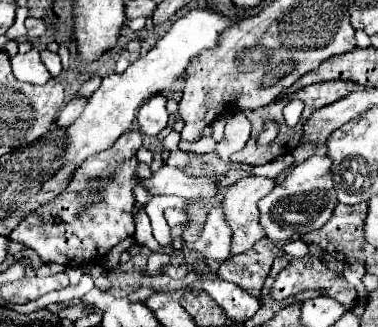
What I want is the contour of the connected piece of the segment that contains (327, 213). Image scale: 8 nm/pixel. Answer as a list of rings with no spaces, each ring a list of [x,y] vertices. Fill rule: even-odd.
[[[315,153],[313,157],[297,165],[283,185],[277,185],[269,195],[259,201],[261,225],[271,241],[291,241],[295,235],[321,229],[329,221],[337,205],[331,163],[333,161],[331,157],[327,157],[327,153]]]

